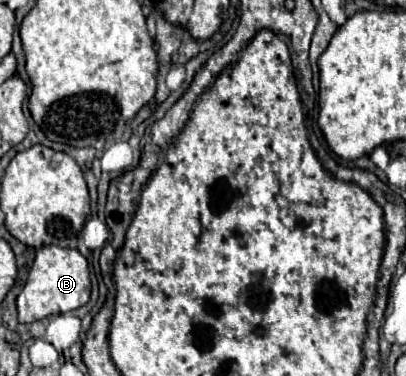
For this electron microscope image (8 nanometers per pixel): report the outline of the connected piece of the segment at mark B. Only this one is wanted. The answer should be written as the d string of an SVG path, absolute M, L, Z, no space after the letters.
M45 246L37 250L27 282L21 294L17 296L17 318L19 322L25 324L53 314L65 314L85 306L89 302L89 296L91 296L91 280L89 280L89 266L83 254L71 248Z

